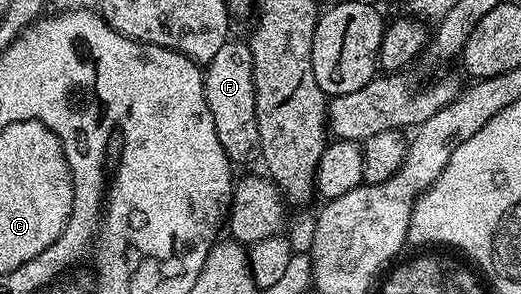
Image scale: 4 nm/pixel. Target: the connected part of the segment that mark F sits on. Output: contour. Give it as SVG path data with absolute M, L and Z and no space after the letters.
M229 41L217 49L216 56L212 57L205 65L203 73L203 92L205 101L209 105L209 113L213 113L213 129L217 129L217 141L221 141L221 149L236 164L243 163L252 154L256 154L259 146L259 130L255 116L255 82L253 81L253 61L255 54L246 42L235 43Z

